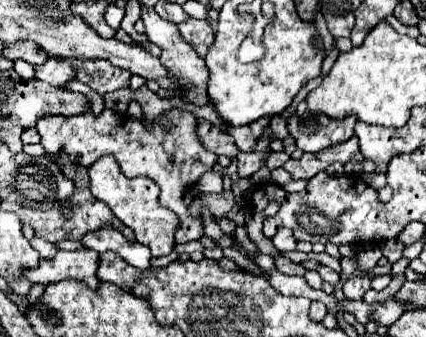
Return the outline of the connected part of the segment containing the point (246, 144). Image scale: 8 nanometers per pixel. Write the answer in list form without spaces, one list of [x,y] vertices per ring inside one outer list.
[[[223,120],[223,124],[225,124],[225,128],[227,128],[227,132],[235,138],[235,144],[239,146],[239,150],[253,150],[253,146],[255,146],[255,142],[257,142],[257,138],[253,138],[253,134],[251,134],[251,130],[249,130],[249,126],[241,126],[241,128],[235,128],[235,126],[231,126],[231,124],[227,124],[225,120]]]

